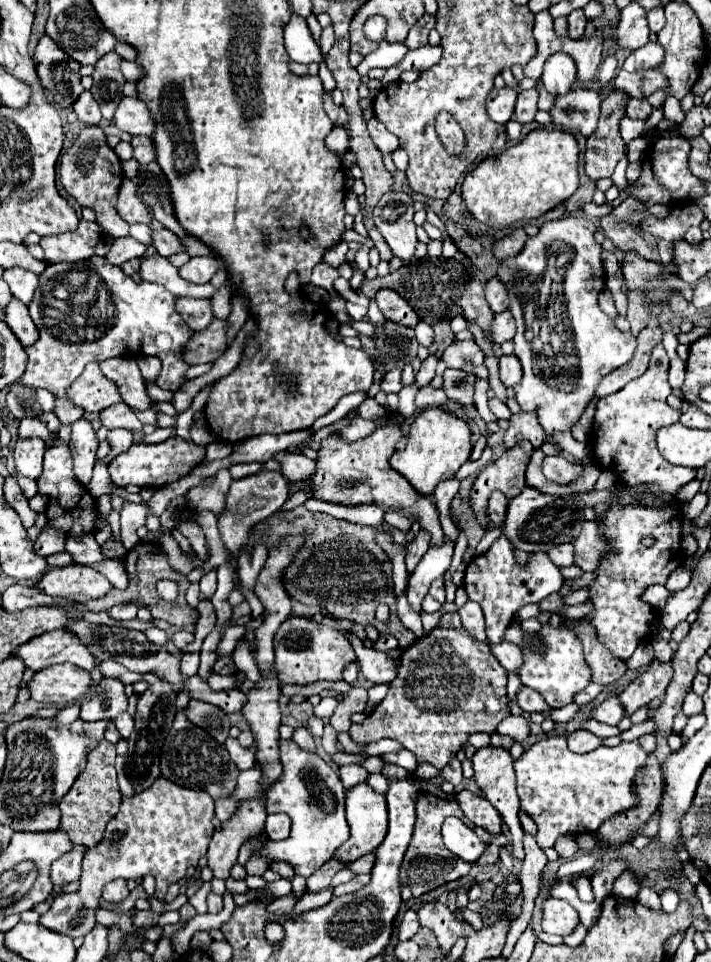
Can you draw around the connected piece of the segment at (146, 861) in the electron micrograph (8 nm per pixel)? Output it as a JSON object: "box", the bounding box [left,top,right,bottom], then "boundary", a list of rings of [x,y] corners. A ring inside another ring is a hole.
{"box":[39,776,215,938],"boundary":[[[163,776],[143,790],[143,794],[121,798],[119,814],[107,824],[103,840],[85,852],[79,890],[73,894],[57,894],[39,924],[71,938],[83,938],[97,924],[95,912],[99,908],[103,886],[115,878],[139,880],[151,874],[155,878],[157,900],[163,902],[169,884],[179,882],[185,876],[185,870],[197,866],[197,860],[207,854],[209,840],[215,832],[213,804],[215,802],[207,792],[177,786]]]}

